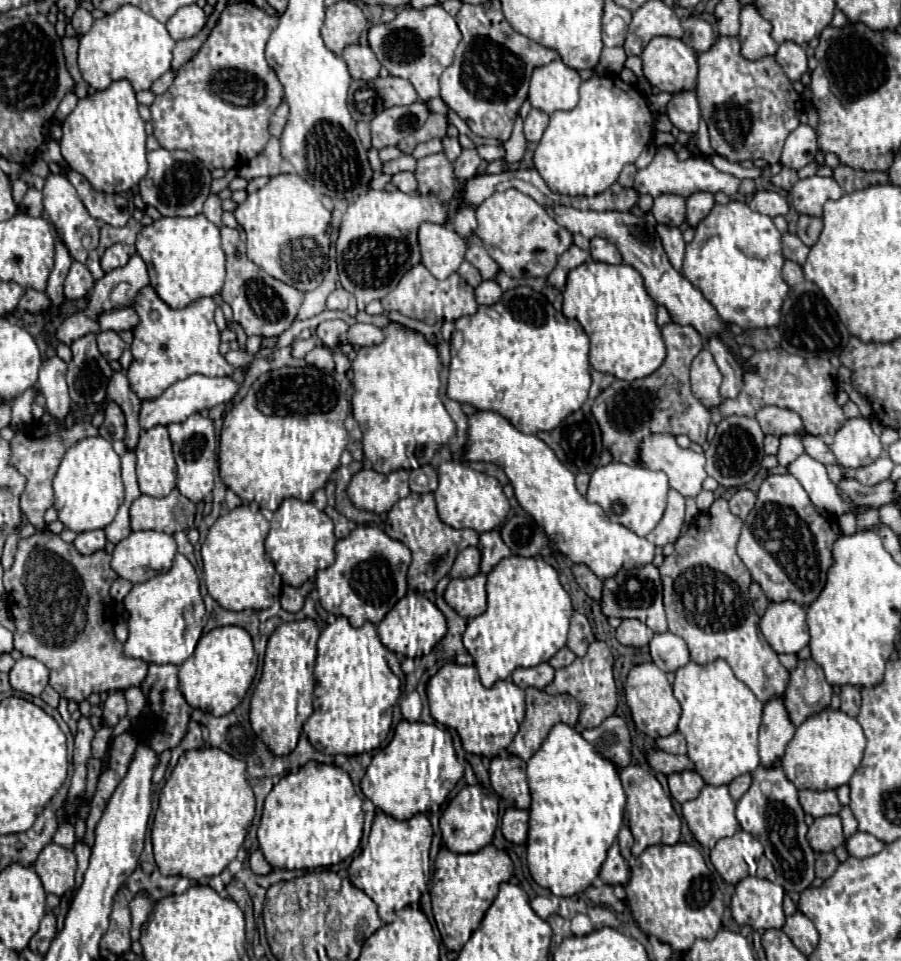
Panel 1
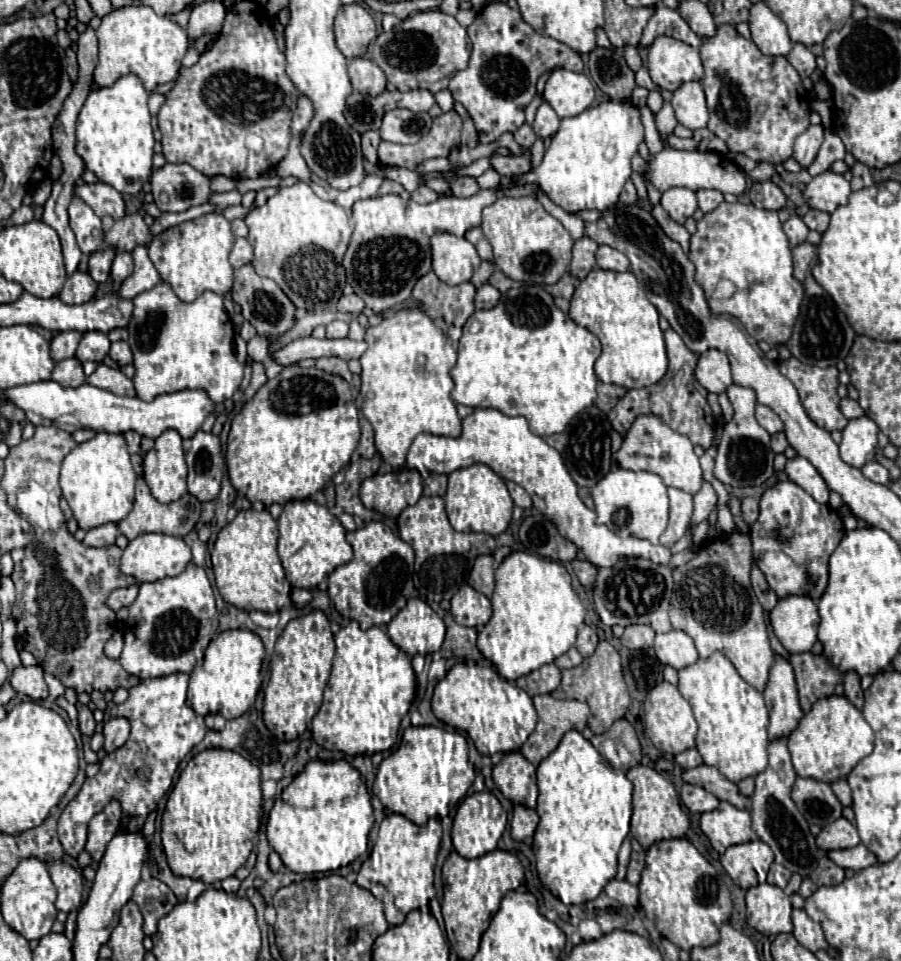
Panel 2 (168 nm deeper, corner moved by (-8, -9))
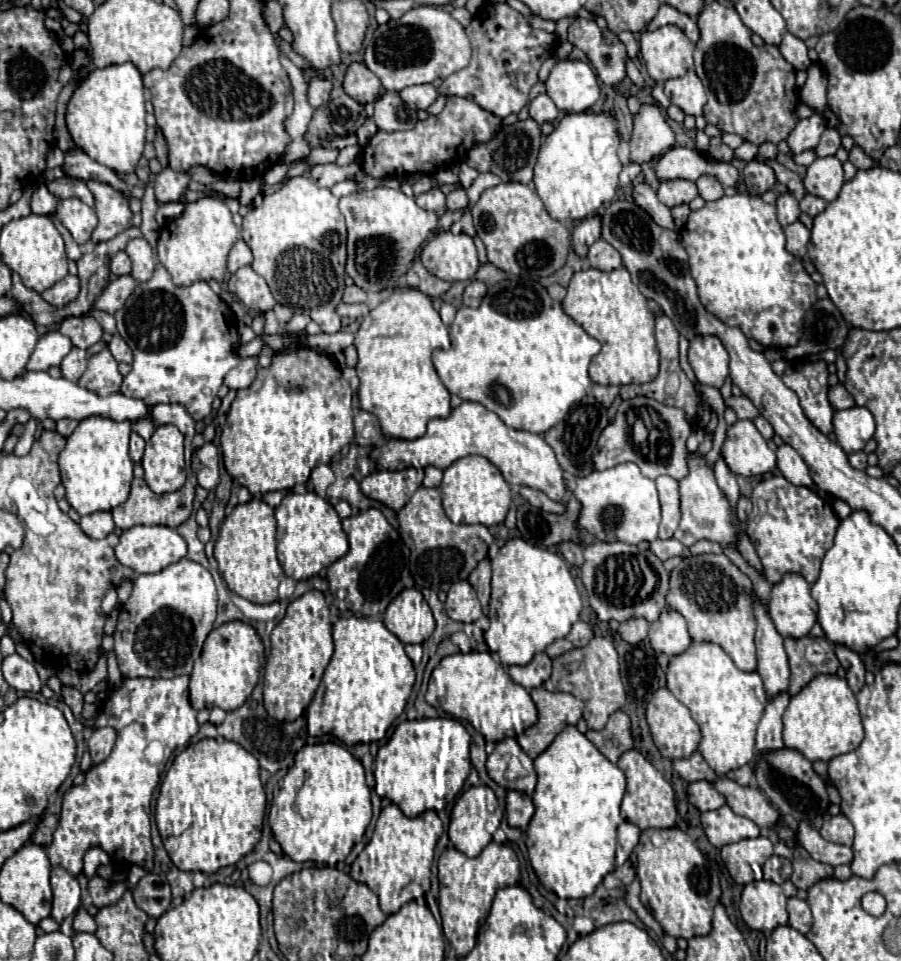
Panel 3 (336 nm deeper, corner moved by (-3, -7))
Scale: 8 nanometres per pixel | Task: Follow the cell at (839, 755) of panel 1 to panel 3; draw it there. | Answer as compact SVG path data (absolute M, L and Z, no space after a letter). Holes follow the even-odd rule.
M816 676L798 696L790 698L784 712L784 746L798 750L810 762L832 758L856 750L864 740L864 726L860 720L858 704L844 678L838 676Z

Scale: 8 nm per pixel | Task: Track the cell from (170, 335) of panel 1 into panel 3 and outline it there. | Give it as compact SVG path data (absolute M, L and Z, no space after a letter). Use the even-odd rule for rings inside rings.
M156 264L154 276L148 282L142 282L134 288L124 308L120 308L114 314L114 318L118 322L118 334L134 352L132 370L124 376L122 382L122 394L142 398L146 404L178 402L186 406L192 418L206 418L212 412L212 400L218 396L224 376L236 364L240 364L240 336L236 316L232 314L228 304L220 300L220 296L216 296L206 282L196 282L188 288L174 286L168 270L162 264Z

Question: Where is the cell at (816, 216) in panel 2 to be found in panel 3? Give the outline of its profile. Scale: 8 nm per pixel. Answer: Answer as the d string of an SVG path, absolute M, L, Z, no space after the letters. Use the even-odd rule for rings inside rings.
M806 194L806 196L800 200L800 210L802 210L804 214L808 214L810 218L814 218L816 214L820 214L824 208L826 208L826 202L824 202L822 198L818 198L818 196Z

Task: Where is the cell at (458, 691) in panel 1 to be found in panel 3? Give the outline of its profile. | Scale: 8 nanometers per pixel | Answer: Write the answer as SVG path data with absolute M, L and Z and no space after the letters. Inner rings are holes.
M470 652L446 656L428 682L426 702L432 706L432 696L440 698L440 706L446 714L466 720L488 742L500 742L508 736L516 738L536 722L536 706L526 688L514 684L502 664L494 662L490 652Z

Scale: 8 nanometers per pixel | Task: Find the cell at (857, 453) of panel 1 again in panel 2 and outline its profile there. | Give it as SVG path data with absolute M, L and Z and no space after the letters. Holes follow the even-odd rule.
M869 416L849 420L843 428L843 440L839 444L841 458L851 466L861 468L865 462L875 458L877 434L879 428Z

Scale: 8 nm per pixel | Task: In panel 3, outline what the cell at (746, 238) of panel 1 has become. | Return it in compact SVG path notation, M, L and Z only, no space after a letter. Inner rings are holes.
M740 192L706 202L704 208L690 212L688 222L680 232L680 242L690 256L690 274L696 280L700 302L708 312L728 326L740 326L748 338L758 340L762 346L788 348L798 342L804 314L816 302L816 284L804 272L802 260L786 252L784 230L776 220L776 208L772 204L766 204L760 196Z

